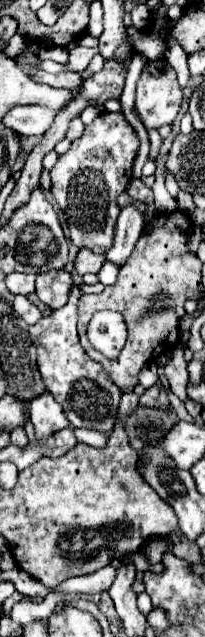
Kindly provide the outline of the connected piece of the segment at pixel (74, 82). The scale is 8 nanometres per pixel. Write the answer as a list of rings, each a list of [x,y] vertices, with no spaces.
[[[70,70],[60,72],[60,74],[36,72],[32,78],[38,80],[38,82],[48,84],[48,86],[52,86],[52,88],[68,88],[68,90],[72,91],[78,90],[78,88],[84,84],[84,78],[82,78],[78,72],[70,72]]]

